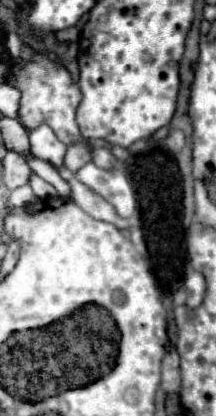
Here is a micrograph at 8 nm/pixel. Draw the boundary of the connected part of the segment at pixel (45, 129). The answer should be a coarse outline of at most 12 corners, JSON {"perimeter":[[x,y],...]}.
{"perimeter":[[50,126],[30,130],[32,154],[56,168],[64,166],[66,146]]}

